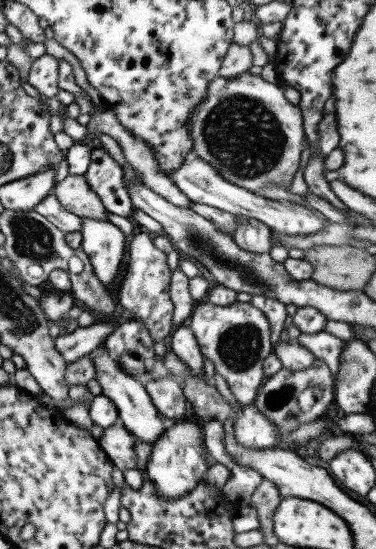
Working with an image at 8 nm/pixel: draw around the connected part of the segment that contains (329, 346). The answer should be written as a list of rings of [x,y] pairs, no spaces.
[[[317,332],[316,334],[299,334],[295,343],[301,347],[307,348],[309,352],[312,352],[314,358],[323,360],[323,363],[327,364],[329,372],[333,376],[337,375],[337,369],[339,369],[339,353],[341,353],[341,347],[343,342],[339,338],[335,338],[333,334],[324,332]]]

